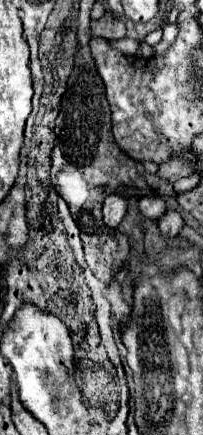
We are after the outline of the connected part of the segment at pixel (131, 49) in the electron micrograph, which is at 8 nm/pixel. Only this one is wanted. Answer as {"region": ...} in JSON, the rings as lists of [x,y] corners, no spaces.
{"region":[[[122,38],[121,40],[117,41],[110,41],[111,46],[113,48],[123,52],[124,54],[135,55],[137,50],[140,47],[140,42],[130,39],[130,38]]]}

